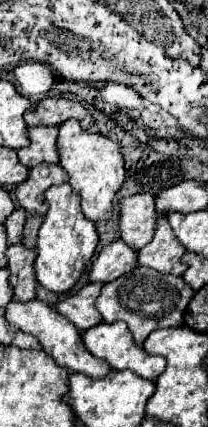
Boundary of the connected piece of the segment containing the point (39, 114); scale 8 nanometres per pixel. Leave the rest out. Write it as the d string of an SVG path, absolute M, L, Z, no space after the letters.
M43 99L39 103L35 103L35 107L31 111L25 113L25 123L31 125L59 125L65 119L85 119L89 115L89 111L79 103L79 101L71 101L71 99Z

